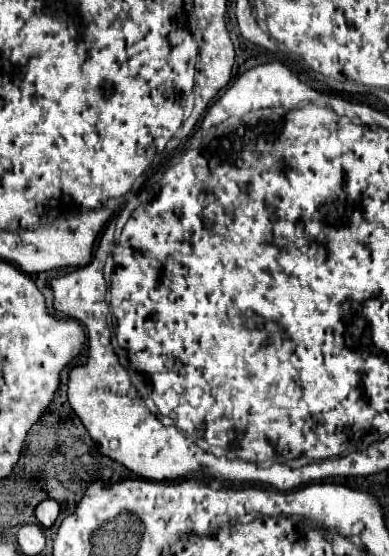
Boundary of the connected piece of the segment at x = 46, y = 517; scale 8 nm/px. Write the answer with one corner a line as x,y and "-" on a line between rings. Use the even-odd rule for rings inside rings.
43,500
37,508
35,508
35,516
37,516
37,520
39,520
39,524
41,526
45,526
45,528
49,528
49,526
53,526
55,524
55,520
57,520
57,516
59,516
59,504
55,502
55,500

